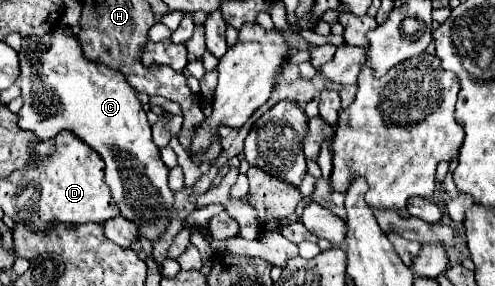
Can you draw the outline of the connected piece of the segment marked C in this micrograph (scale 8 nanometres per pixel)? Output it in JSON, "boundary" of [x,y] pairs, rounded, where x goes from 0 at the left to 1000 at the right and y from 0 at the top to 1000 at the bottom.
{"boundary":[[[113,94],[81,129],[65,122],[44,136],[36,199],[40,199],[40,311],[48,346],[48,367],[36,395],[40,444],[65,458],[81,493],[113,479],[117,458],[141,458],[162,493],[170,493],[214,570],[218,654],[226,668],[230,703],[242,724],[242,745],[279,787],[283,829],[319,843],[331,801],[339,794],[352,675],[339,654],[339,591],[323,556],[323,521],[307,493],[295,388],[287,381],[275,318],[259,297],[251,262],[242,248],[218,241],[210,220],[174,206],[166,192],[158,136],[137,122],[129,94]]]}

